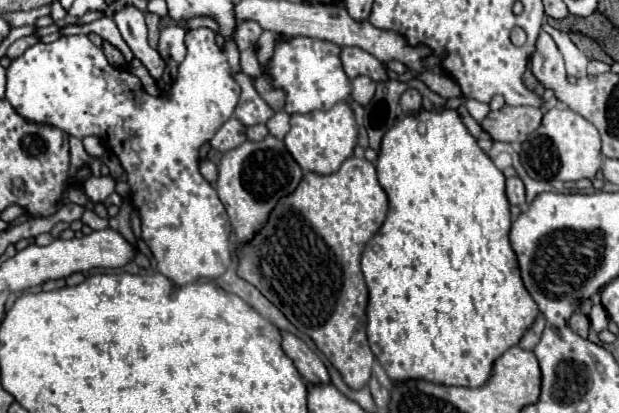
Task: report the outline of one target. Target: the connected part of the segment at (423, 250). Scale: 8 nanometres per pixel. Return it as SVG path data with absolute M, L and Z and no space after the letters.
M420 110L418 114L408 114L400 118L394 128L382 136L378 160L376 160L376 172L378 172L378 182L388 194L388 216L382 224L382 228L374 234L374 238L366 244L364 254L362 254L362 272L366 278L368 286L368 342L374 352L374 356L380 360L384 366L386 374L390 380L408 380L408 378L422 378L430 380L436 384L446 384L446 386L468 386L468 388L478 388L482 386L492 372L492 364L498 356L502 356L510 346L516 346L522 338L522 334L530 328L534 318L538 316L538 306L528 294L528 290L522 284L520 278L520 268L516 254L510 246L510 202L506 198L506 176L494 166L490 156L478 146L478 140L468 132L464 126L458 110Z

